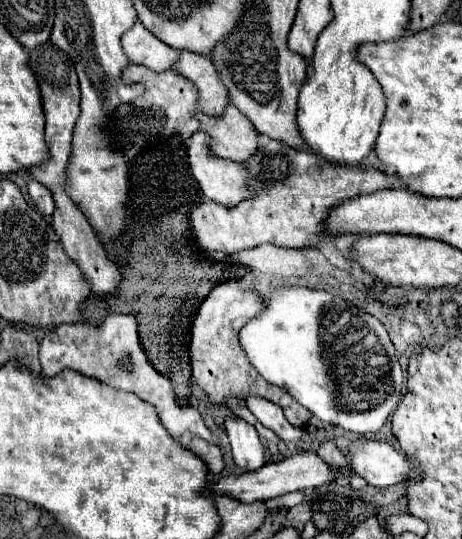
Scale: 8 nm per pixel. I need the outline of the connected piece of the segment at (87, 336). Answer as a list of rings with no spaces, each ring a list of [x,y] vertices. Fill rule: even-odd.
[[[112,313],[96,327],[86,321],[78,321],[74,325],[58,325],[54,331],[48,331],[40,341],[40,365],[44,377],[54,377],[64,369],[72,369],[118,391],[130,391],[138,395],[142,401],[148,401],[156,407],[162,425],[172,437],[180,437],[182,433],[192,431],[210,443],[214,441],[212,431],[202,421],[202,415],[192,407],[178,405],[172,381],[152,369],[148,355],[140,347],[138,321],[134,315]]]

